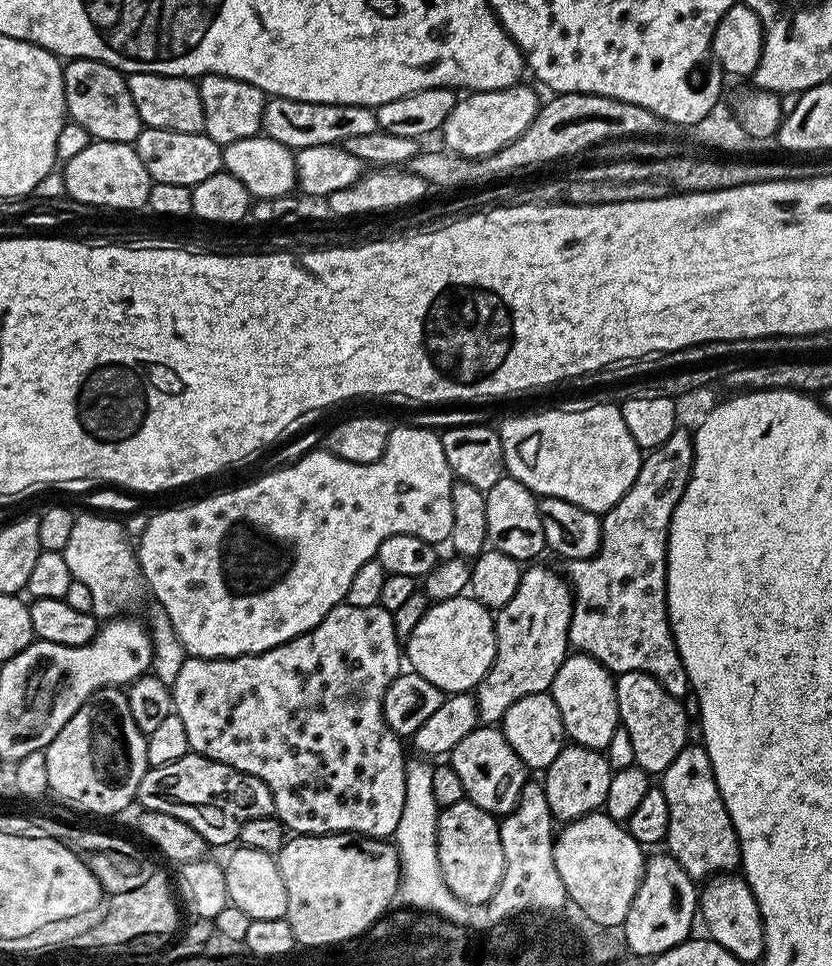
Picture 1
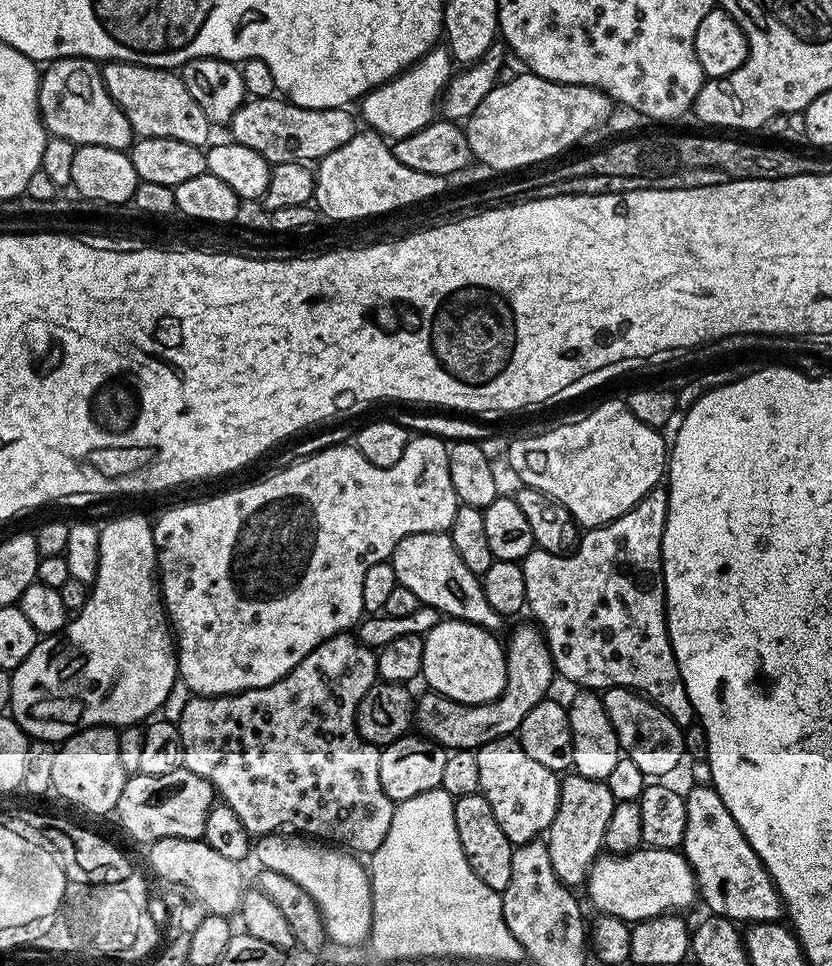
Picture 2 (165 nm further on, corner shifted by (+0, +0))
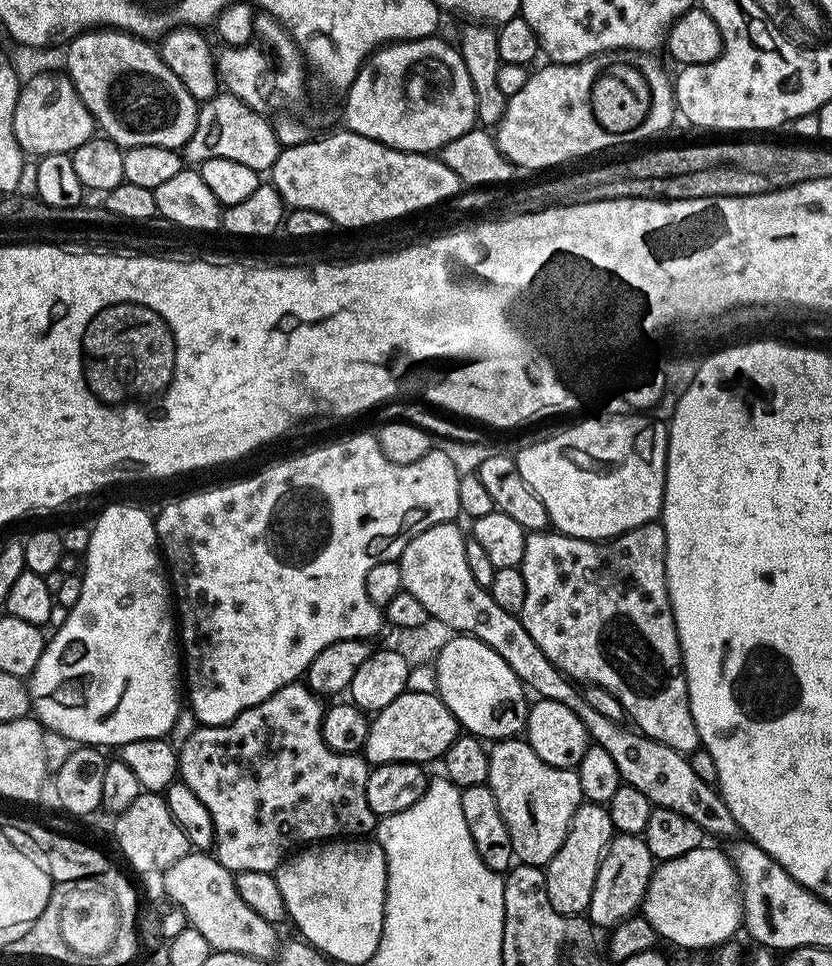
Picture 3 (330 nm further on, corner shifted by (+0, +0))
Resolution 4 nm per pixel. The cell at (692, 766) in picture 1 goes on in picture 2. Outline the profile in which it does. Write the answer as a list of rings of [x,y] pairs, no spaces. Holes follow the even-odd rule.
[[[708,782],[686,792],[684,801],[686,802],[686,834],[682,851],[696,876],[696,891],[702,904],[704,900],[705,906],[709,908],[707,911],[713,916],[725,916],[740,926],[777,923],[785,915],[785,911],[776,883],[764,869],[764,864],[758,858],[758,854],[754,854],[750,842],[742,834],[738,822],[734,822],[730,810],[726,810],[726,802],[722,802],[716,789]]]

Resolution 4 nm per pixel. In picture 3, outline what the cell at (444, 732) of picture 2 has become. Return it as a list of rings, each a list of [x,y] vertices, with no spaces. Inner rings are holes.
[[[405,690],[390,702],[390,706],[371,717],[362,755],[372,766],[390,762],[414,762],[428,766],[431,760],[443,758],[461,732],[460,723],[454,714],[450,714],[439,694]]]

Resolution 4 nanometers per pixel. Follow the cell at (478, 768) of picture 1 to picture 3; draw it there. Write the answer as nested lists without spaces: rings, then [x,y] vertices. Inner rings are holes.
[[[524,738],[495,741],[488,749],[488,757],[490,774],[487,785],[494,794],[494,802],[498,802],[498,810],[502,810],[502,822],[506,822],[506,830],[510,830],[513,857],[522,864],[546,866],[550,858],[558,854],[570,830],[574,810],[578,810],[578,806],[584,800],[579,771],[571,768],[555,768],[542,762],[542,758],[534,754],[534,750]]]

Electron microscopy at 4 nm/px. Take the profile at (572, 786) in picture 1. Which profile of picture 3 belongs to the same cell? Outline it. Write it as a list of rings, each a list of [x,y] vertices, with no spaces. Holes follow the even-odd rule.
[[[582,802],[578,810],[574,810],[574,818],[570,822],[570,830],[554,858],[544,868],[544,881],[546,882],[546,894],[550,898],[550,906],[558,910],[563,916],[579,916],[587,913],[590,906],[590,894],[594,894],[594,878],[598,878],[598,866],[608,849],[608,843],[612,840],[614,829],[612,819],[607,807],[602,804]]]

